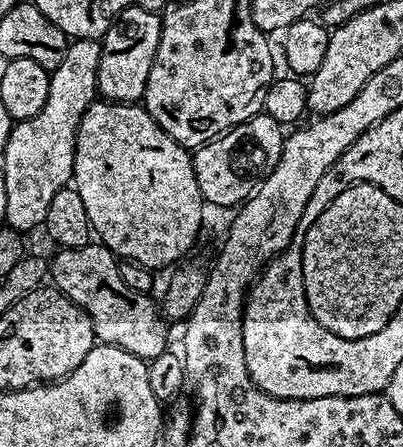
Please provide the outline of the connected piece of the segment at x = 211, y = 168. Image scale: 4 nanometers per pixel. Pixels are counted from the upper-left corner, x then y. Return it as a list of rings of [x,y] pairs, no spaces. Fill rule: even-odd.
[[[262,111],[244,121],[242,125],[228,129],[214,141],[200,145],[192,154],[192,159],[202,198],[210,206],[237,207],[248,201],[253,192],[265,182],[267,175],[275,171],[281,158],[281,149],[285,146],[285,138],[282,125]]]

